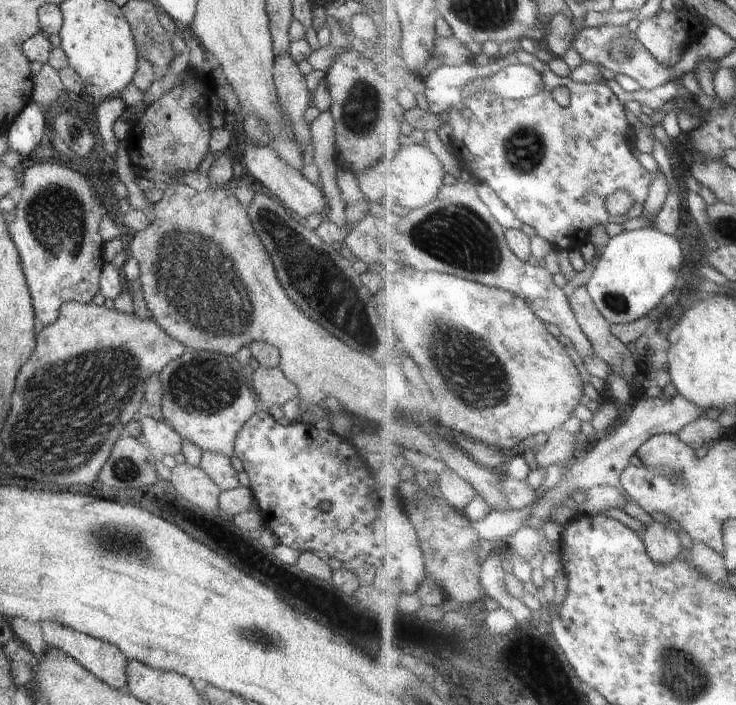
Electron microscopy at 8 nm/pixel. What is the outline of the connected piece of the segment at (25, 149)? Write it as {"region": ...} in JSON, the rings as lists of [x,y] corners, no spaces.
{"region":[[[30,100],[6,130],[9,149],[28,158],[46,139],[44,124],[41,106]]]}

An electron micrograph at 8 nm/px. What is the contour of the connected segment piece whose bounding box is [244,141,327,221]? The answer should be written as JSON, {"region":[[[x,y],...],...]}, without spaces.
{"region":[[[246,141],[244,144],[244,164],[248,172],[262,186],[266,186],[294,216],[304,221],[309,214],[320,214],[325,211],[327,202],[319,185],[310,183],[298,169],[293,169],[285,163],[269,145],[256,146]]]}

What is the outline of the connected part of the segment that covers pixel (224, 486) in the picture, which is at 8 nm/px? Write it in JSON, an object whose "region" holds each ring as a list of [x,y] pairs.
{"region":[[[202,453],[199,467],[215,482],[222,491],[229,491],[241,486],[237,471],[230,459],[218,453]]]}

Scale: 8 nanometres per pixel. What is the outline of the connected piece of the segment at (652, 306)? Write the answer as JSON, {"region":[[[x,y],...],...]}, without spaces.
{"region":[[[654,225],[635,229],[633,231],[623,231],[619,235],[612,237],[600,258],[600,262],[595,267],[595,273],[588,284],[592,298],[602,311],[602,314],[613,324],[630,324],[645,316],[652,310],[656,310],[662,300],[676,289],[682,266],[684,266],[684,250],[680,240],[675,236],[670,236],[663,230],[657,229]]]}

